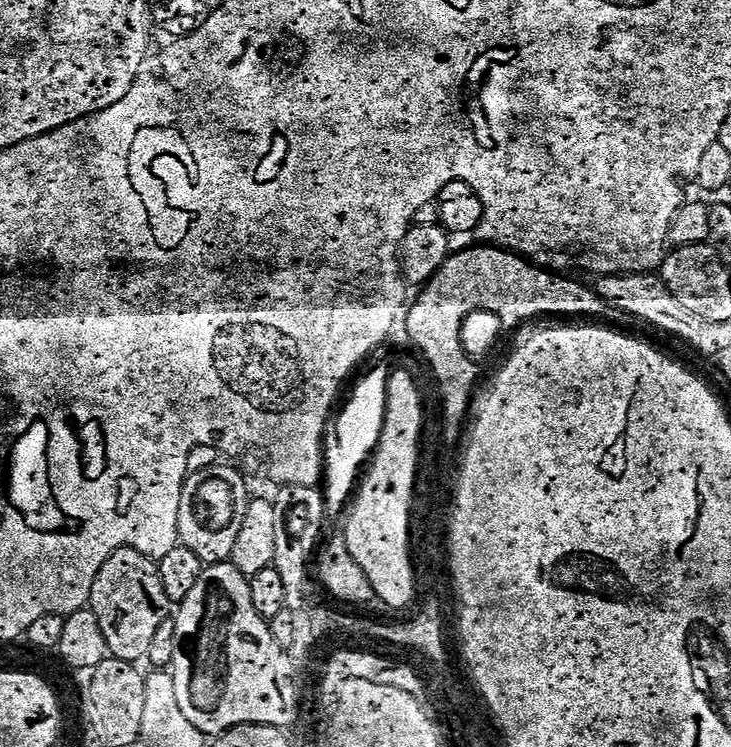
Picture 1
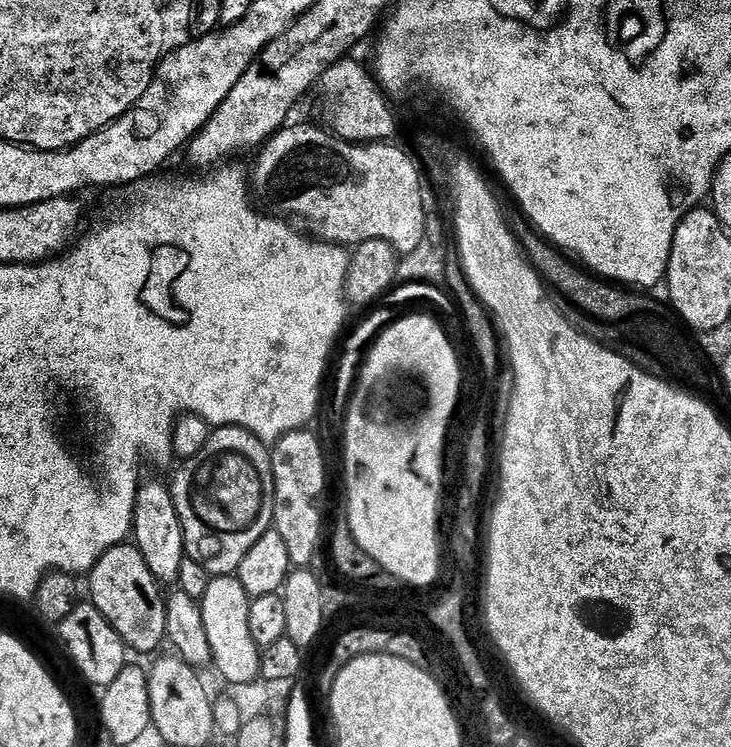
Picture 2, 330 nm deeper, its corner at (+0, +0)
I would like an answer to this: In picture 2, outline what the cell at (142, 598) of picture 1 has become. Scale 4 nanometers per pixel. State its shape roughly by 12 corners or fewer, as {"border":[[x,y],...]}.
{"border":[[131,543],[87,577],[125,649],[166,640],[166,596]]}

